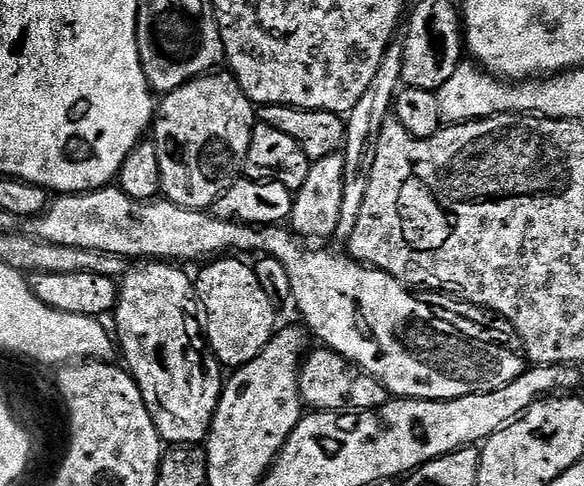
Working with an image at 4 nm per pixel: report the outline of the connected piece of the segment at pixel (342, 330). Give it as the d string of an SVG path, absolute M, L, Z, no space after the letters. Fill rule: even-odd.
M105 187L102 189L94 189L90 193L69 193L67 195L57 196L55 200L53 200L51 204L49 204L48 208L45 209L44 212L40 214L39 217L31 218L31 220L27 222L27 225L28 225L26 226L27 232L31 234L31 236L37 237L38 239L42 239L46 243L58 243L62 247L82 247L83 249L89 249L90 251L98 251L99 253L109 253L110 255L114 255L115 257L122 257L125 259L131 259L131 257L144 257L140 259L171 259L173 262L176 263L184 263L180 261L196 261L199 259L199 257L208 257L204 259L212 259L215 258L217 255L224 255L227 254L229 251L236 251L232 249L253 249L253 251L256 252L256 255L267 255L269 257L273 257L274 259L278 259L278 263L282 263L282 267L286 267L286 275L290 275L290 287L292 288L292 301L294 302L294 305L297 305L297 307L300 308L300 313L302 316L304 316L305 323L303 322L303 324L306 326L307 332L311 334L311 336L315 338L315 340L317 337L317 339L320 340L317 342L319 342L321 346L332 349L333 351L335 351L335 353L338 354L338 356L346 358L349 363L357 365L359 369L364 370L365 373L369 373L374 379L378 379L378 383L382 383L384 386L386 386L388 388L389 394L391 394L391 396L396 399L415 399L418 401L449 401L450 399L458 399L459 397L465 397L466 395L474 395L475 393L489 393L490 391L498 391L502 387L506 387L510 383L514 383L514 379L518 379L520 376L522 376L526 368L525 354L521 352L519 348L516 348L517 350L511 349L511 347L508 346L506 342L499 341L499 339L496 338L495 335L492 334L490 330L483 329L483 327L480 326L478 322L471 321L471 319L468 317L459 317L459 315L456 313L436 314L435 311L432 310L431 307L428 306L426 302L419 301L419 299L416 298L414 294L412 294L415 292L409 291L407 288L405 288L405 286L401 285L399 281L396 281L391 275L389 275L389 273L384 273L380 269L374 269L361 262L353 261L351 257L345 255L343 252L340 252L341 253L340 254L340 253L331 253L331 251L328 249L316 249L313 251L313 253L311 253L311 251L308 250L306 246L299 245L299 243L300 244L304 243L301 243L299 240L297 240L297 238L293 236L293 234L289 232L287 228L285 228L286 230L268 229L272 227L253 227L252 225L241 225L240 222L238 221L220 221L216 217L212 216L211 212L201 211L199 209L187 209L186 207L176 205L174 202L167 199L153 199L151 201L139 201L138 199L134 199L130 195L126 195L118 187Z

